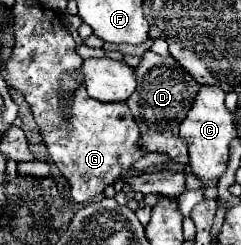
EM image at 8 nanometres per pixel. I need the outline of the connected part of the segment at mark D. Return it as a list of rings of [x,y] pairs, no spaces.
[[[147,50],[141,56],[141,62],[135,68],[135,76],[137,88],[127,104],[139,124],[139,146],[147,152],[167,152],[171,160],[187,164],[187,144],[183,142],[183,138],[179,138],[179,122],[183,122],[187,110],[191,110],[191,102],[195,100],[201,84],[197,84],[191,74],[187,74],[171,56],[159,56],[153,50]]]

